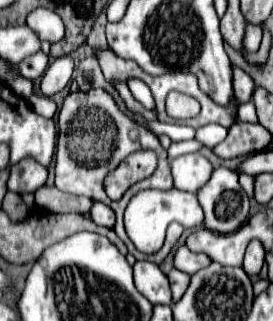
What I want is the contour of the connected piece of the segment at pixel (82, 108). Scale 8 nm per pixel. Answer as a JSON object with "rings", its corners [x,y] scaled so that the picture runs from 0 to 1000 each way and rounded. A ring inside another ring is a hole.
{"rings":[[[348,274],[348,280],[326,280],[326,287],[260,287],[260,293],[238,305],[238,318],[231,318],[231,330],[223,330],[223,349],[216,349],[216,368],[209,368],[209,424],[216,424],[216,430],[209,430],[209,474],[201,474],[201,505],[209,505],[209,511],[201,511],[201,579],[209,579],[216,592],[245,598],[245,604],[319,611],[319,617],[333,617],[333,623],[363,623],[363,629],[392,636],[399,648],[414,648],[414,660],[421,660],[421,704],[414,704],[414,717],[421,717],[421,729],[458,754],[458,766],[473,773],[473,791],[487,791],[502,810],[546,810],[546,816],[560,816],[560,822],[590,822],[590,816],[604,810],[604,798],[626,785],[626,773],[641,766],[641,754],[656,748],[656,735],[663,735],[663,723],[670,723],[663,698],[626,698],[626,704],[612,710],[604,760],[597,760],[597,773],[590,773],[582,785],[568,785],[568,791],[516,791],[516,785],[487,766],[487,754],[465,741],[458,710],[451,710],[451,654],[458,654],[465,629],[480,623],[480,611],[516,586],[516,573],[524,573],[524,592],[531,592],[531,586],[582,586],[582,592],[619,592],[619,586],[634,586],[634,555],[626,555],[626,536],[619,536],[612,474],[604,474],[604,461],[582,449],[575,424],[568,424],[560,411],[546,411],[531,393],[495,386],[480,368],[465,368],[465,361],[429,336],[429,324],[421,324],[421,312],[407,305],[407,293],[392,293],[392,287],[370,280],[370,274]],[[531,461],[560,467],[560,474],[582,486],[575,530],[568,530],[546,555],[531,555],[516,573],[480,579],[480,586],[458,598],[458,611],[451,611],[443,623],[429,623],[429,629],[399,623],[399,611],[392,611],[385,592],[377,592],[377,555],[385,555],[385,542],[392,542],[399,530],[429,523],[429,511],[436,511],[458,486],[473,486],[480,474],[531,467]]]}

